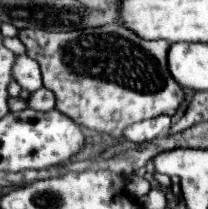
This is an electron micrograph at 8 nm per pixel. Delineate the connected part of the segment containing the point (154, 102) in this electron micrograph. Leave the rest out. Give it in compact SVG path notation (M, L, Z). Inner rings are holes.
M106 24L100 28L84 28L76 32L48 32L26 28L20 30L18 38L26 46L28 56L40 64L44 86L56 94L56 108L84 128L120 138L124 126L156 118L160 114L174 116L184 100L184 88L176 84L176 80L168 72L170 44L166 40L142 40L136 32L124 28L124 24Z

